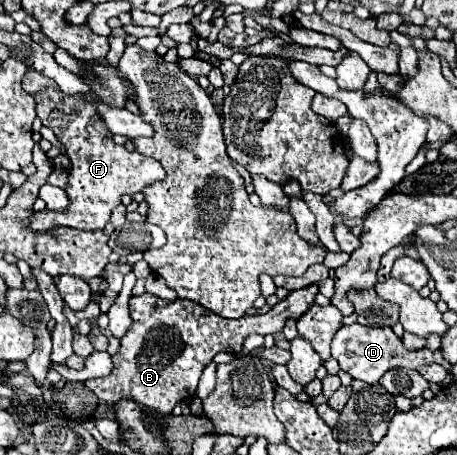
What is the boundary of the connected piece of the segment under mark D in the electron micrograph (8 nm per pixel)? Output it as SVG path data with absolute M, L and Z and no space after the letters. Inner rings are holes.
M357 322L349 324L349 326L341 326L337 330L337 334L333 336L333 342L331 342L331 354L339 362L341 370L345 370L351 378L363 380L367 384L377 384L381 380L381 376L391 368L419 370L419 366L423 366L423 364L431 364L431 362L441 360L439 352L431 352L427 348L421 348L415 352L405 350L401 340L393 334L393 330L389 326L371 328L371 326L361 326Z

